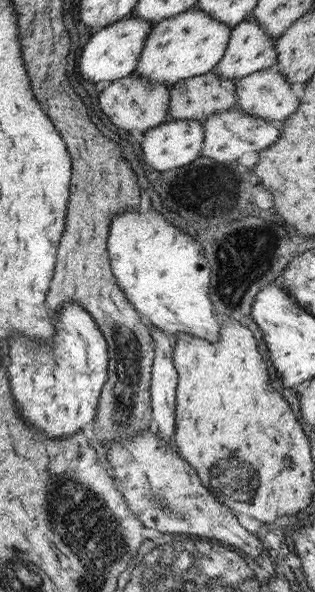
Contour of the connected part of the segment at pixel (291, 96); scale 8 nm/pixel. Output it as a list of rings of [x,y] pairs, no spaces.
[[[272,67],[238,79],[235,94],[236,108],[276,124],[299,106],[299,87],[290,85]]]

